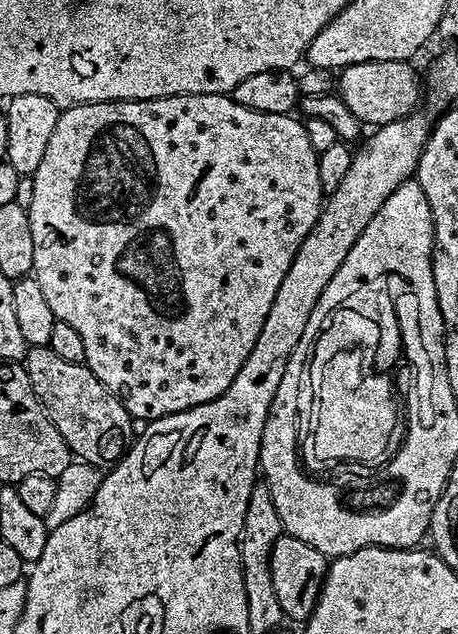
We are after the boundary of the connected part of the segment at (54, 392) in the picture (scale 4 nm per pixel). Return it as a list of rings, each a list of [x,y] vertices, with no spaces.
[[[47,345],[27,346],[24,366],[34,396],[45,407],[46,415],[52,421],[52,425],[56,425],[60,437],[64,437],[64,441],[70,447],[71,456],[77,457],[81,462],[91,463],[93,467],[109,469],[130,450],[130,444],[136,435],[135,420],[122,402],[86,368],[85,363],[64,361],[64,357],[56,357],[54,350]]]

